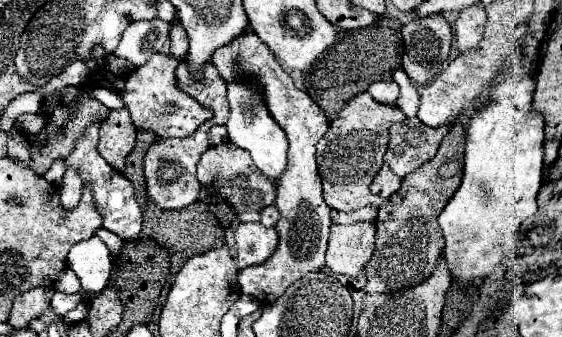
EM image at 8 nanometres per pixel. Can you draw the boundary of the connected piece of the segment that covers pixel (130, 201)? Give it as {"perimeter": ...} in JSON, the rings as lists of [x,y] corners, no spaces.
{"perimeter":[[[91,124],[85,130],[85,136],[77,142],[73,156],[65,160],[65,168],[75,168],[83,184],[87,184],[93,190],[93,202],[95,202],[97,212],[103,216],[103,228],[111,230],[113,234],[125,240],[135,240],[141,230],[141,208],[133,196],[133,186],[121,172],[117,172],[113,166],[109,168],[107,160],[101,158],[97,150],[97,142],[99,142],[99,124]]]}

